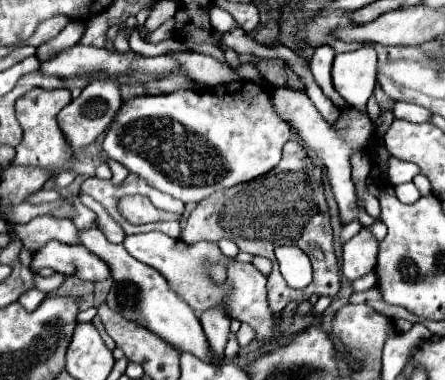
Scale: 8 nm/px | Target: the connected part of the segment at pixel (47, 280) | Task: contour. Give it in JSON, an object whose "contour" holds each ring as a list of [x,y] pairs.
{"contour":[[[32,271],[32,273],[34,273],[34,287],[40,289],[40,291],[44,291],[44,293],[56,291],[65,280],[64,275],[60,273],[55,273],[50,277],[42,277],[36,271]]]}

